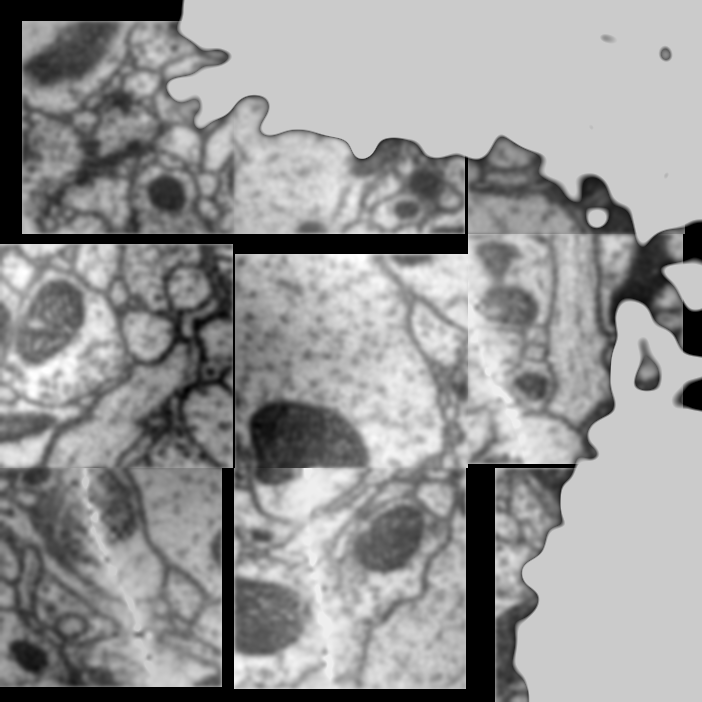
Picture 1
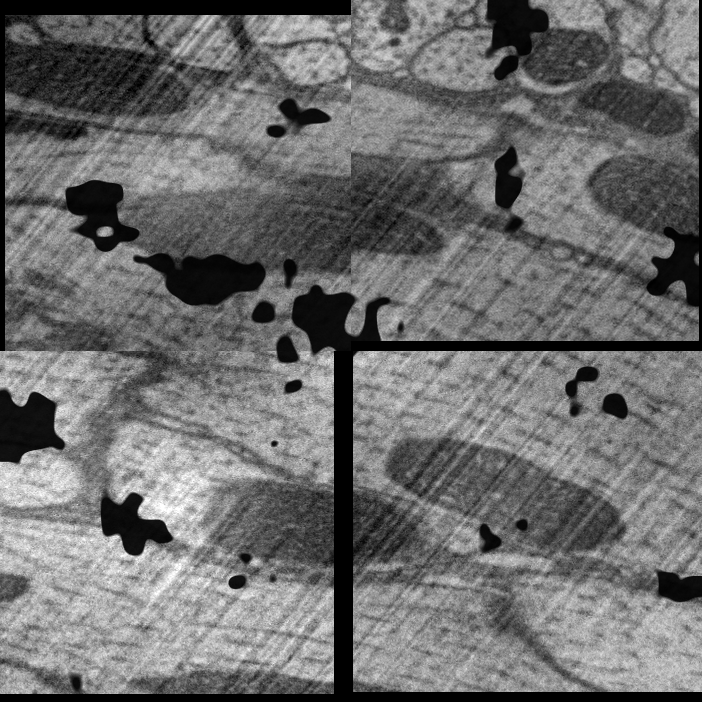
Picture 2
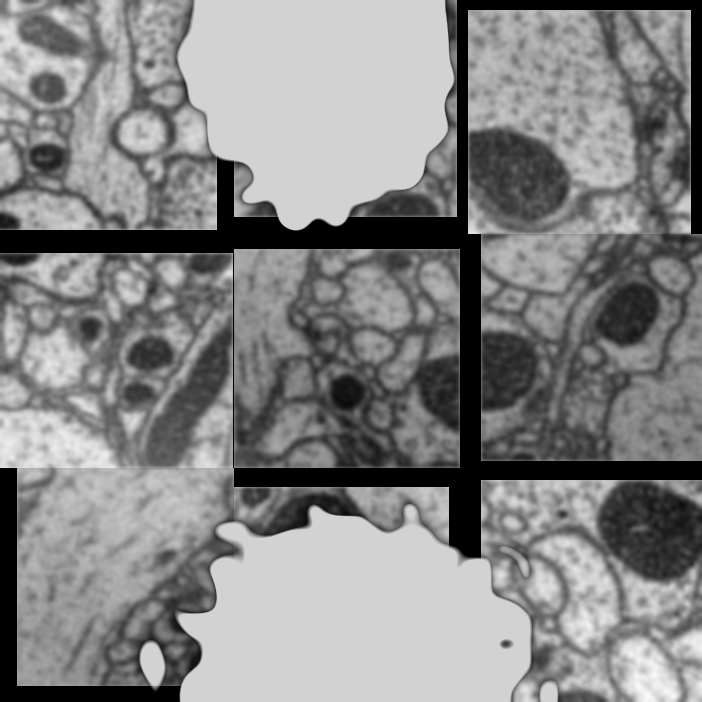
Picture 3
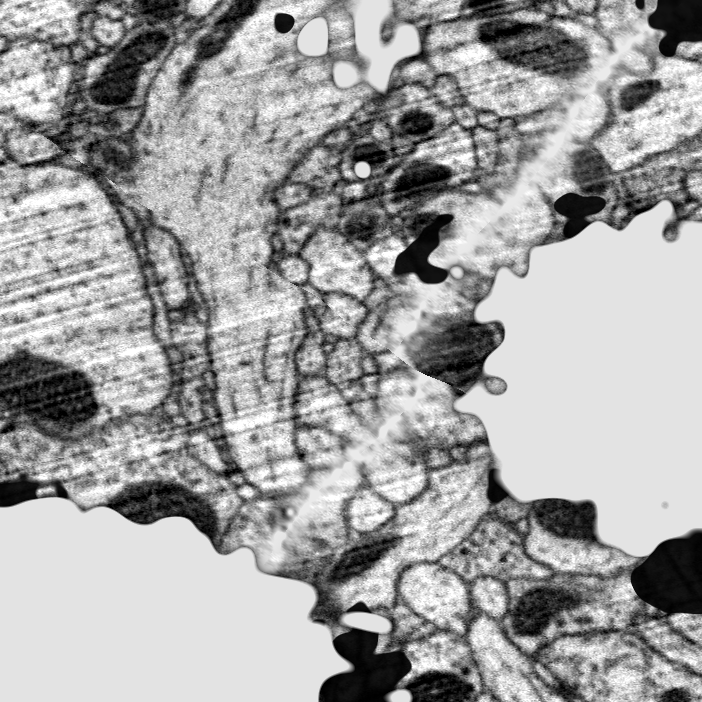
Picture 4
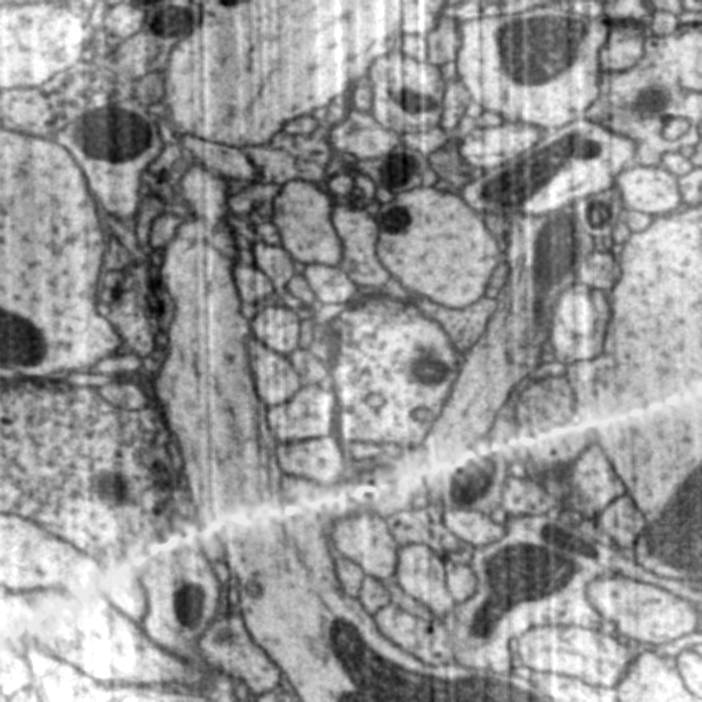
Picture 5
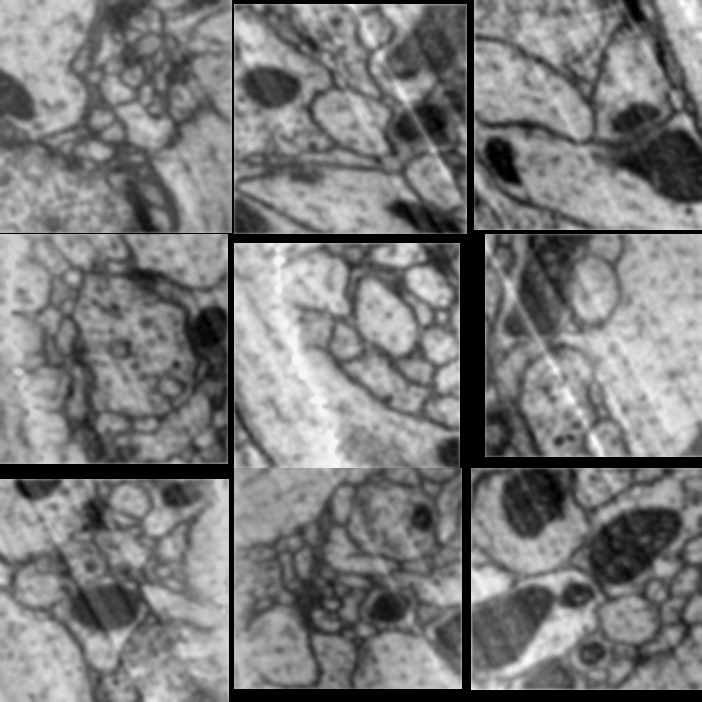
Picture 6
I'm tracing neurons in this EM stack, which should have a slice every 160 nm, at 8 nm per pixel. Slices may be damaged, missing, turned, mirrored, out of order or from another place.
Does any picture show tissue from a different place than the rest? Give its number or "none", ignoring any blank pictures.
2

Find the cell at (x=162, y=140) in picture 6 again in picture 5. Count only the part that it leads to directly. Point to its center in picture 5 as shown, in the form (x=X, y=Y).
(x=2, y=230)

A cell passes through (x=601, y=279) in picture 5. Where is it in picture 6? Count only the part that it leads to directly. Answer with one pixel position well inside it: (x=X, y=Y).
(x=604, y=241)

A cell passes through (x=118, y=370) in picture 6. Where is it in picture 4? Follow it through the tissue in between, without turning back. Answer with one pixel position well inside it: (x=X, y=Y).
(x=440, y=342)

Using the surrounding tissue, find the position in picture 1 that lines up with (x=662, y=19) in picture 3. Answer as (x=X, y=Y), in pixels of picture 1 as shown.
(x=444, y=274)

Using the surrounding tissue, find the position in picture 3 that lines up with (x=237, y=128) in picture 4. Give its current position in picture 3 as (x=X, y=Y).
(x=45, y=579)

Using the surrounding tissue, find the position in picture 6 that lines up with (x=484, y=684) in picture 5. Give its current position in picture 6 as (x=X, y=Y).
(x=238, y=213)

